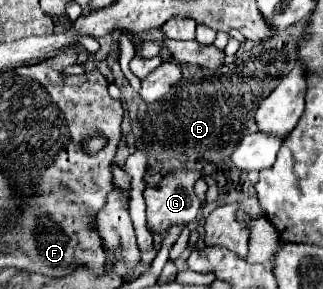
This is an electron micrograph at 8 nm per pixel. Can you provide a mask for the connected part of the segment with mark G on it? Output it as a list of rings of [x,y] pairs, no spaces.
[[[172,170],[160,178],[158,184],[146,186],[144,190],[144,200],[146,200],[146,226],[150,232],[164,234],[172,224],[188,224],[196,218],[196,214],[202,208],[202,202],[198,200],[194,192],[196,180],[202,178],[202,172],[196,170]]]

